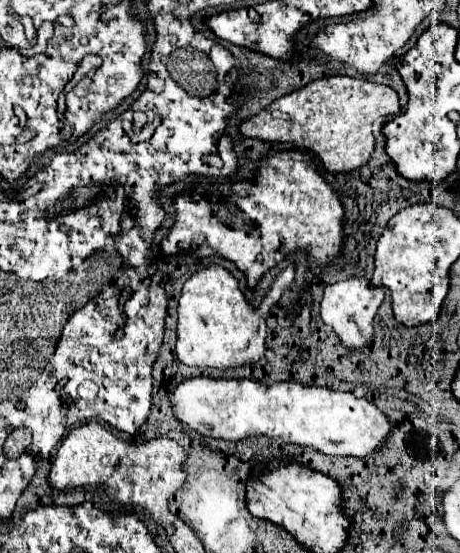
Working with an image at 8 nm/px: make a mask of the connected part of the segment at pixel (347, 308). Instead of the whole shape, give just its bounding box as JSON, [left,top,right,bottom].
[320,278,384,352]

